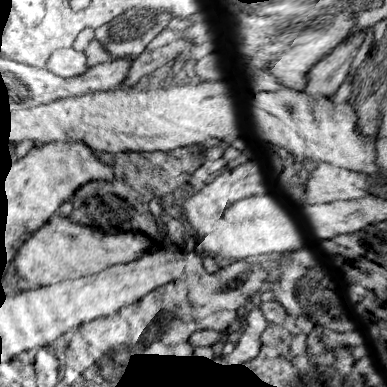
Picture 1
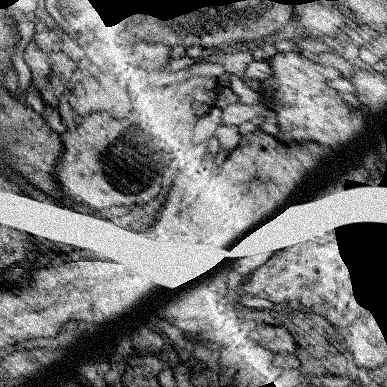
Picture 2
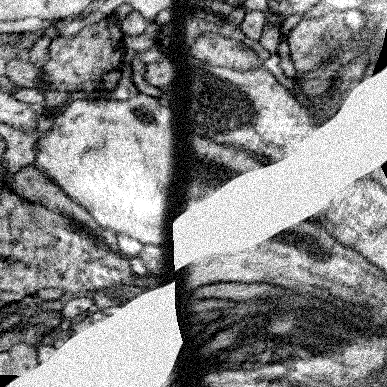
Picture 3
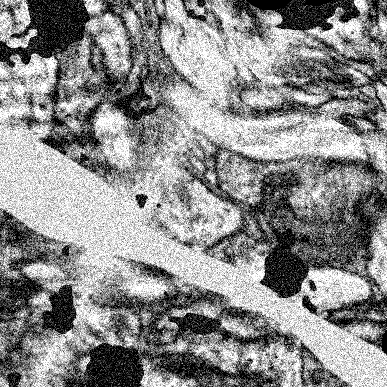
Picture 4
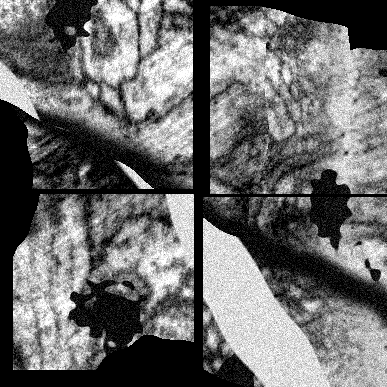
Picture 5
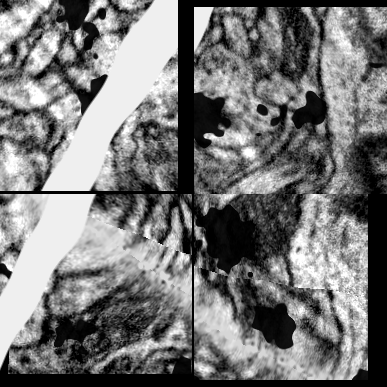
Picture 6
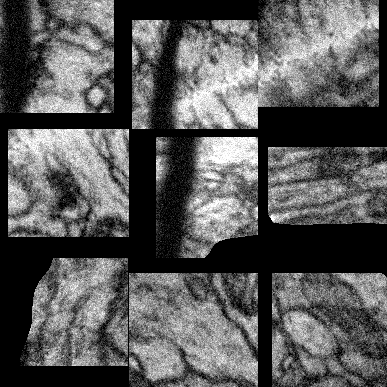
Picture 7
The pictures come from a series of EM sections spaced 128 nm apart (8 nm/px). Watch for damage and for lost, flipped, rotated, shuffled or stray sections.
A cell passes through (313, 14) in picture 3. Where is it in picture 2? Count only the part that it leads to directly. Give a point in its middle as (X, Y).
(51, 74)

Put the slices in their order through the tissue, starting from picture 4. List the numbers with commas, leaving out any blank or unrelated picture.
4, 1, 5, 6, 7, 2, 3

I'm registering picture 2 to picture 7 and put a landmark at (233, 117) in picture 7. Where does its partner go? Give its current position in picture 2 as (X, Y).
(244, 122)

